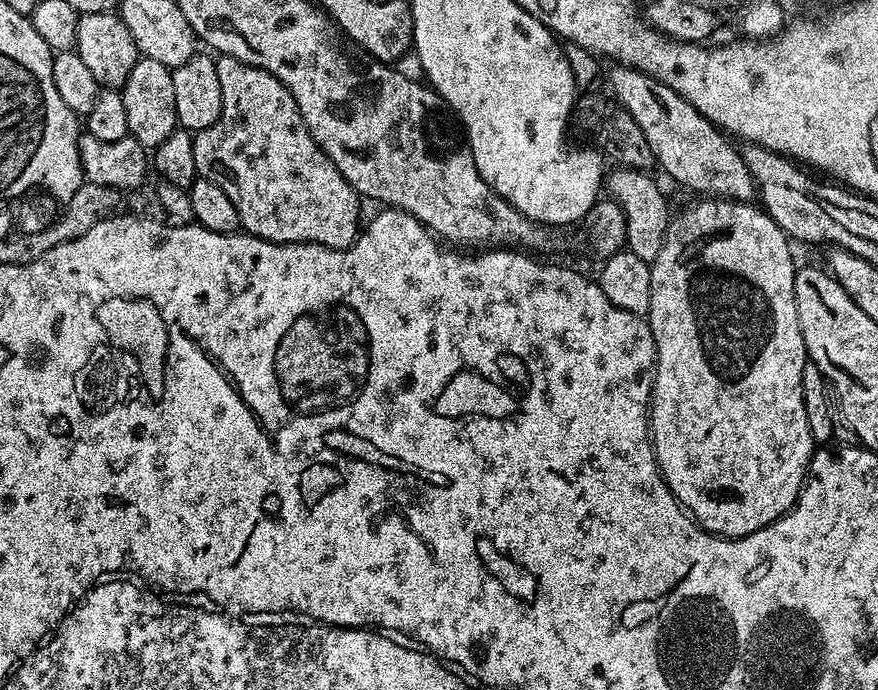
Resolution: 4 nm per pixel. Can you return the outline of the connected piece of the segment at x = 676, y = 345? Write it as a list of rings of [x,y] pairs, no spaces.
[[[697,200],[700,201],[690,205],[681,216],[673,215],[669,219],[662,250],[658,250],[658,258],[650,264],[650,306],[646,319],[652,327],[652,337],[656,343],[656,370],[652,378],[650,401],[650,439],[656,453],[656,465],[680,507],[705,532],[713,536],[739,538],[770,526],[796,505],[814,451],[810,426],[806,423],[806,406],[802,402],[802,374],[810,361],[802,330],[798,326],[798,310],[794,302],[798,264],[792,261],[793,245],[789,237],[785,236],[784,231],[768,217],[763,208],[752,202],[738,200]]]

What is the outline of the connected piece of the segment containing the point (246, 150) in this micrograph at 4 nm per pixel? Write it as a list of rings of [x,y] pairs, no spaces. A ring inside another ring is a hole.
[[[220,56],[216,60],[218,83],[222,86],[222,114],[214,126],[195,133],[194,166],[197,177],[214,182],[238,210],[240,228],[249,236],[271,240],[274,244],[321,244],[323,248],[343,250],[356,241],[362,228],[362,198],[342,178],[338,166],[314,142],[302,114],[286,86],[261,68]]]

